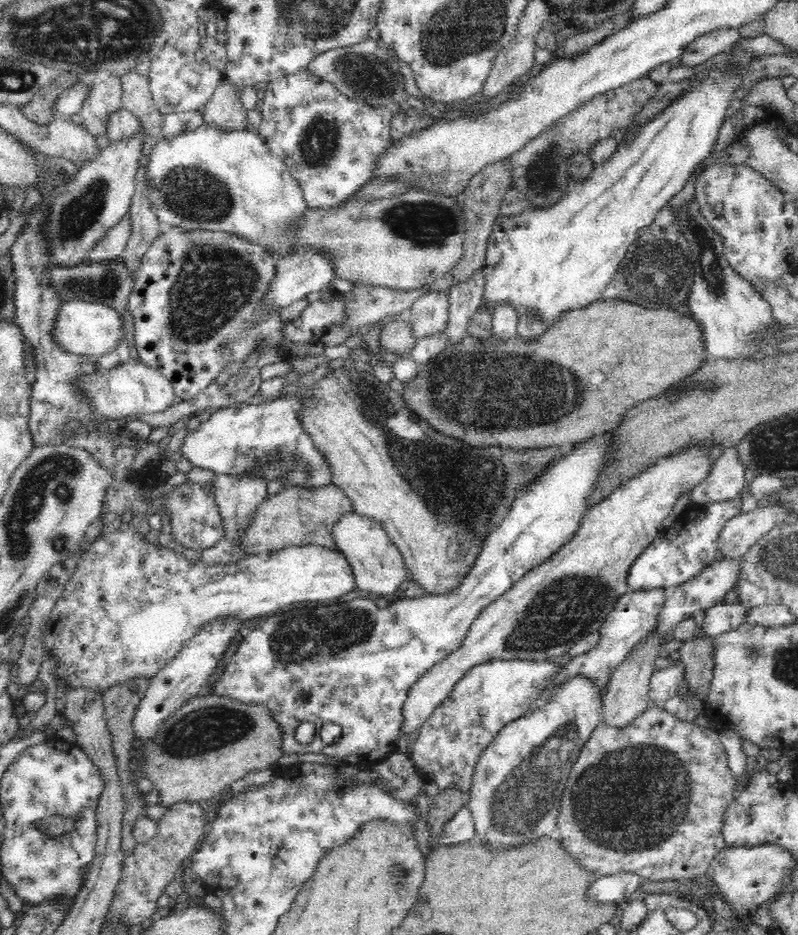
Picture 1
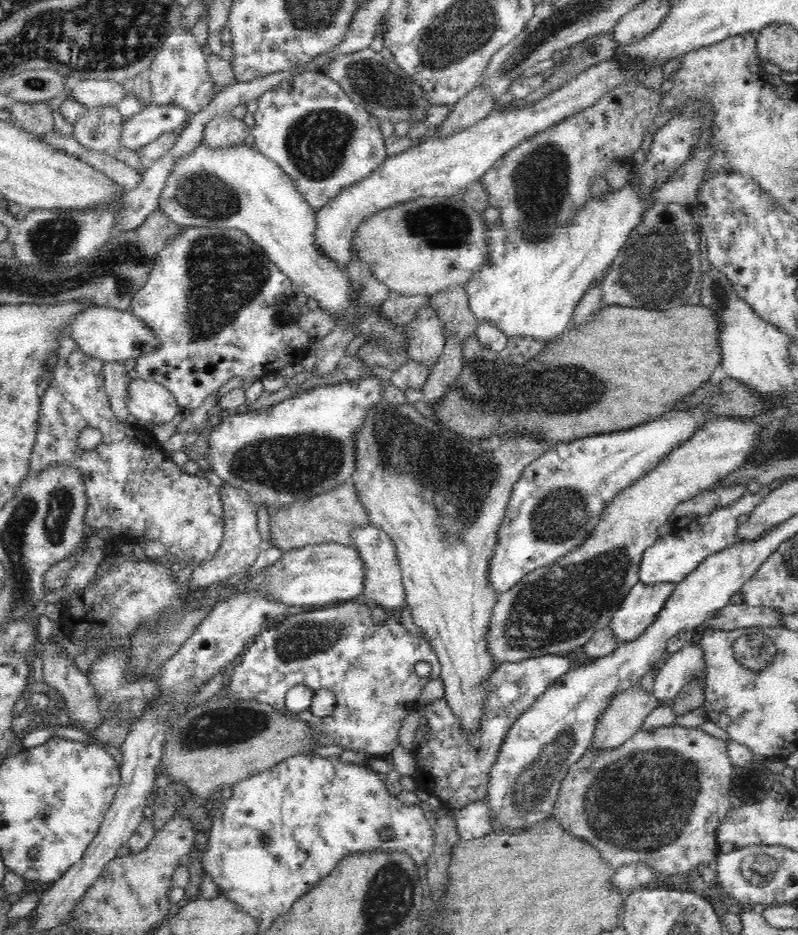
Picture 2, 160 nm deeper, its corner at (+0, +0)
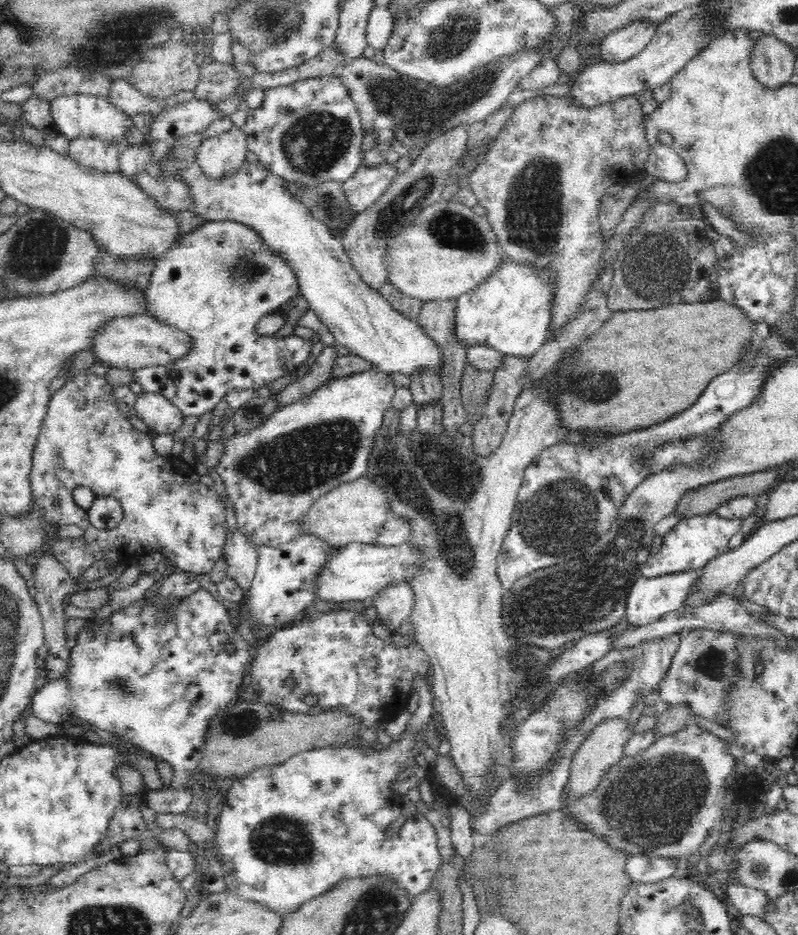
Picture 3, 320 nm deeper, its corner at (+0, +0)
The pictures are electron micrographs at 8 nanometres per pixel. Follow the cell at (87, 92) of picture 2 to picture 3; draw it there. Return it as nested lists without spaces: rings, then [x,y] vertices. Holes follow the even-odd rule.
[[[118,79],[110,83],[106,98],[126,116],[134,113],[150,113],[154,116],[158,111],[168,107],[171,101],[155,99],[140,92],[127,80]]]

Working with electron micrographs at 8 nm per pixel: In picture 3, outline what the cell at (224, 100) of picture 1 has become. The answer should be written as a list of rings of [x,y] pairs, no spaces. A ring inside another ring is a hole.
[[[233,126],[219,135],[205,138],[198,148],[196,162],[208,177],[221,177],[235,171],[250,156],[247,134]]]

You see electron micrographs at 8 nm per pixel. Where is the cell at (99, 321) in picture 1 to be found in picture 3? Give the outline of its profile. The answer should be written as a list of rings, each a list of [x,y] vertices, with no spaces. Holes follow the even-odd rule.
[[[147,314],[117,315],[110,319],[91,338],[90,349],[100,362],[130,371],[152,365],[163,365],[184,356],[191,346],[191,338],[181,330],[160,323]]]

